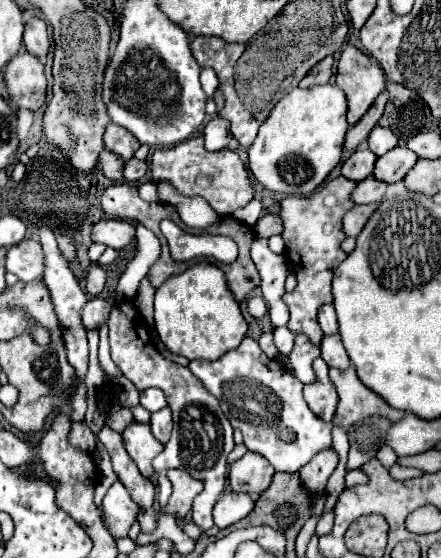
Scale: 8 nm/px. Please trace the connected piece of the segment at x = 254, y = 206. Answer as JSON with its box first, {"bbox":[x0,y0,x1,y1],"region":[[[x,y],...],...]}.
{"bbox":[232,198,262,228],"region":[[[254,198],[247,206],[236,210],[232,216],[234,215],[234,218],[245,222],[251,228],[254,228],[256,220],[261,216],[262,209],[262,202],[259,199]]]}

